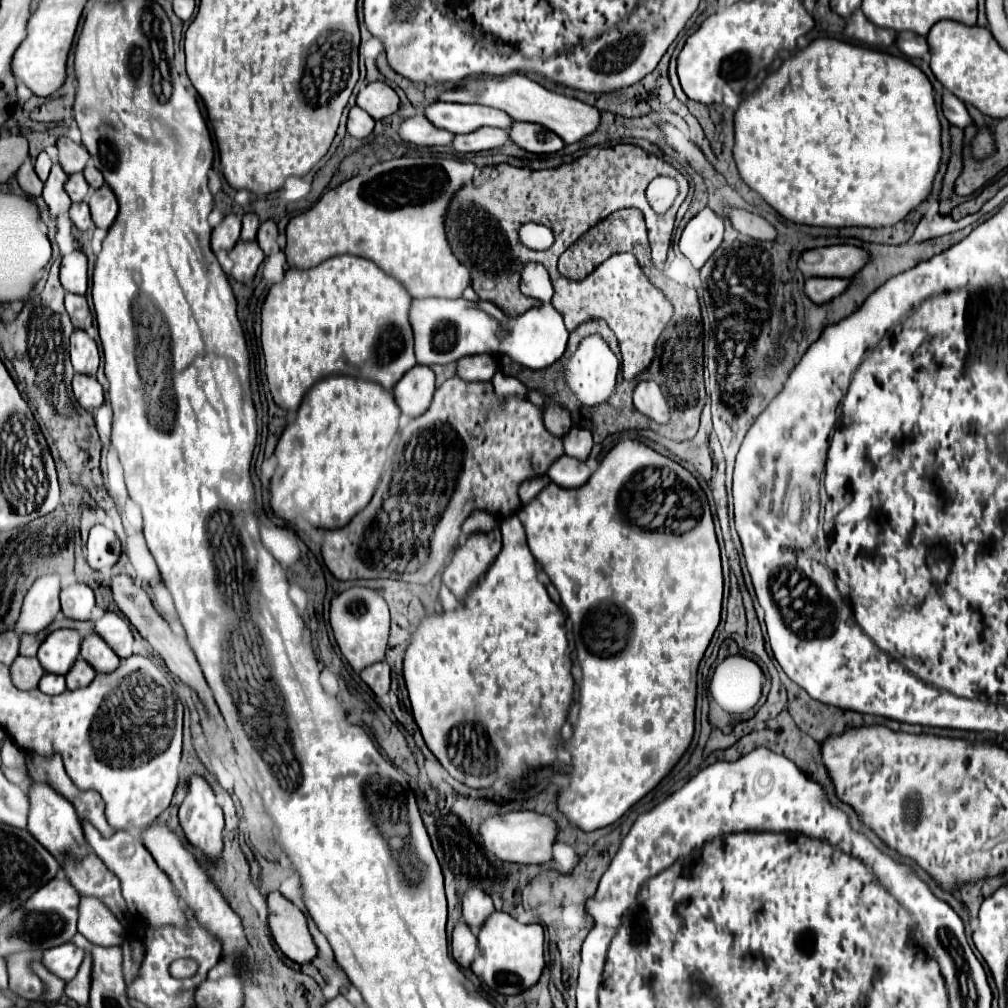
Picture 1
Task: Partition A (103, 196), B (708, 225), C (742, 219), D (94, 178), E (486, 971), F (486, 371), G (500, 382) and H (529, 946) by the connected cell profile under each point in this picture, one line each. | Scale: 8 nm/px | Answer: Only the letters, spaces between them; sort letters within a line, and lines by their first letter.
A
B
C
D
E H
F
G

